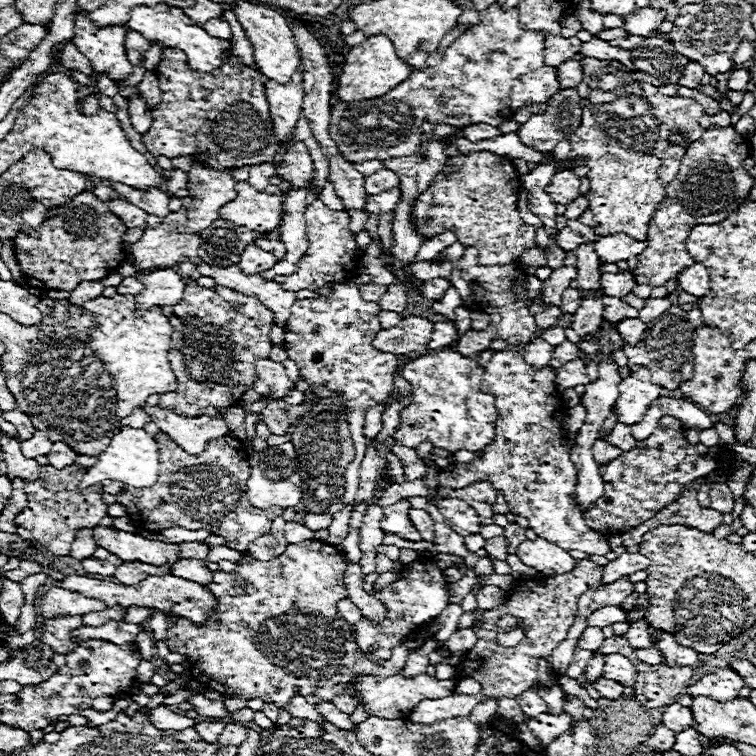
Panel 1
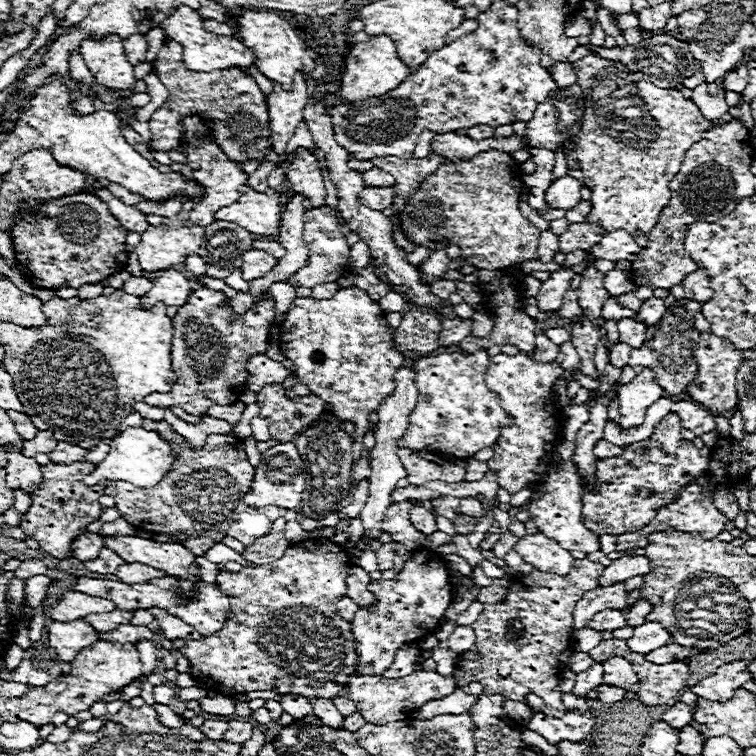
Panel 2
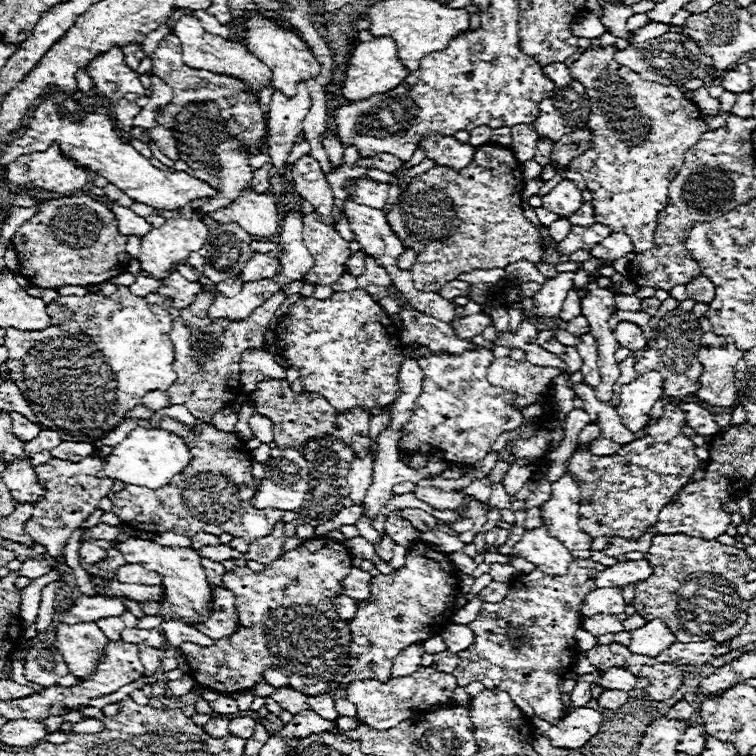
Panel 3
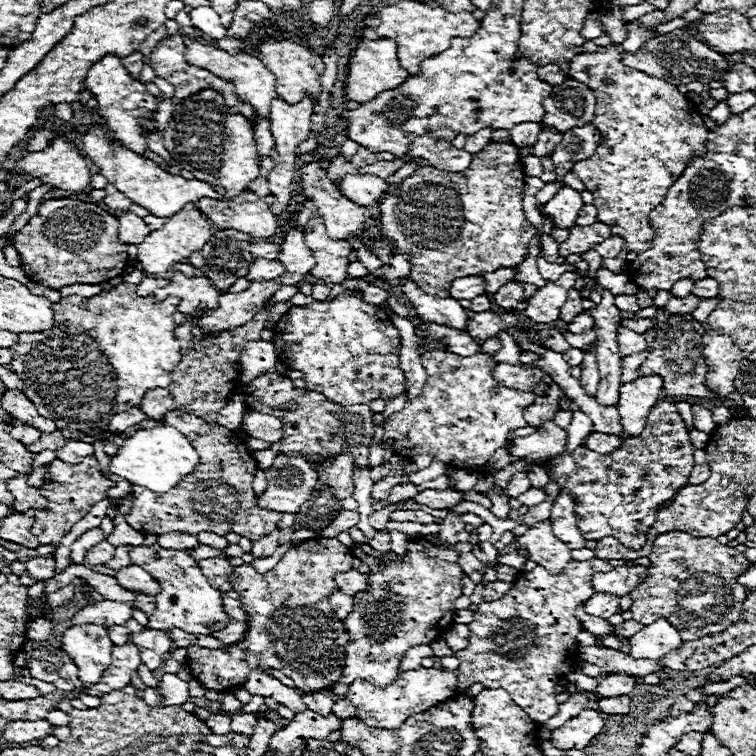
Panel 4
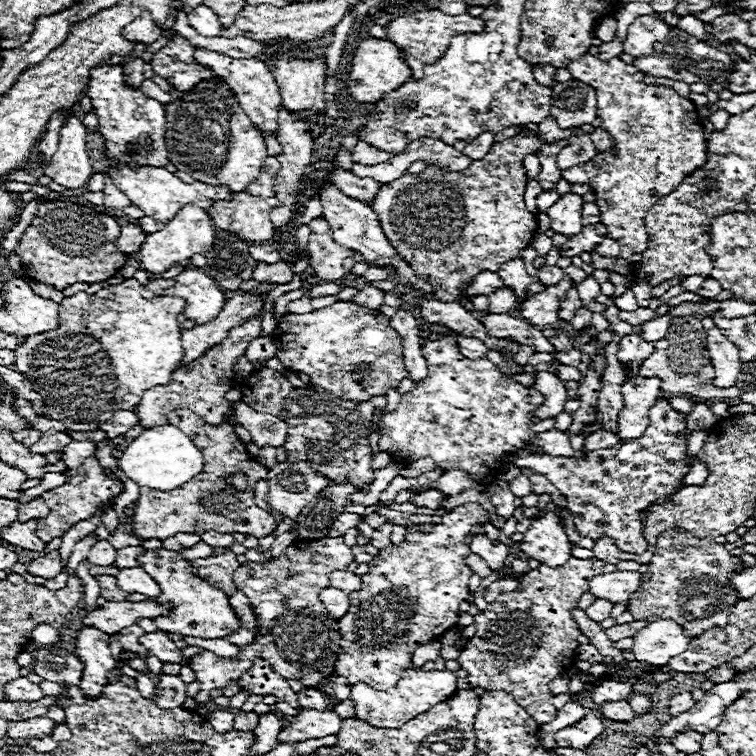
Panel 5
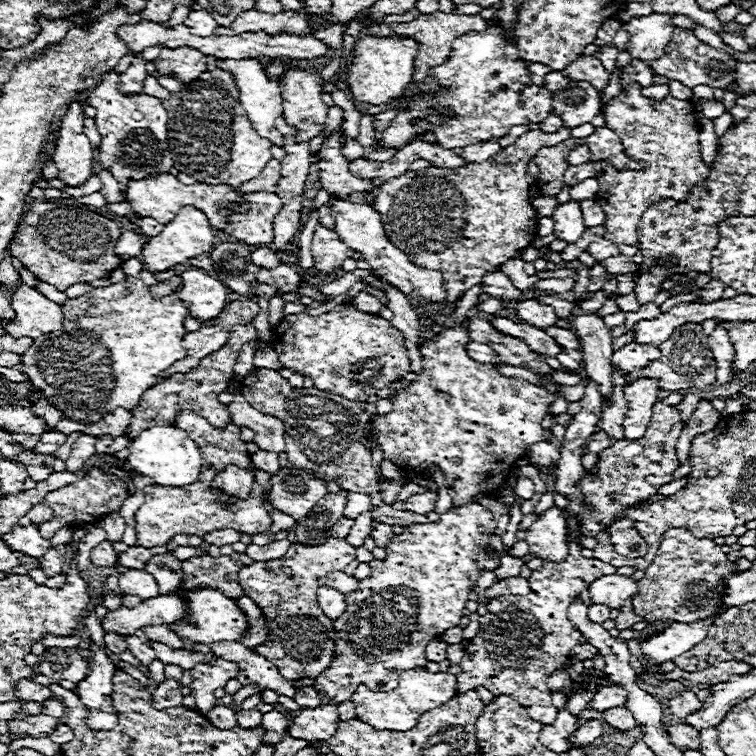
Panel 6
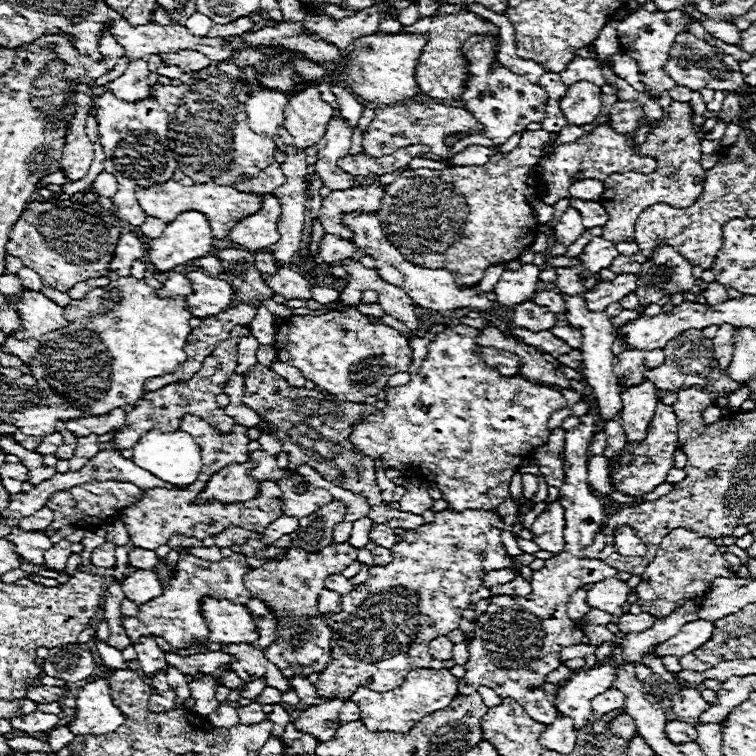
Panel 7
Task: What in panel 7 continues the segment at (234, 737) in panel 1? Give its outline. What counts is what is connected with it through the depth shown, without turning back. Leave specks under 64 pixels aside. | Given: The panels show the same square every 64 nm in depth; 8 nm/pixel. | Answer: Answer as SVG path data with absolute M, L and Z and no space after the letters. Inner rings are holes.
M250 702L248 706L240 706L238 708L238 716L240 716L240 724L250 726L250 724L258 724L262 720L266 720L266 714L262 712L262 704L260 702Z

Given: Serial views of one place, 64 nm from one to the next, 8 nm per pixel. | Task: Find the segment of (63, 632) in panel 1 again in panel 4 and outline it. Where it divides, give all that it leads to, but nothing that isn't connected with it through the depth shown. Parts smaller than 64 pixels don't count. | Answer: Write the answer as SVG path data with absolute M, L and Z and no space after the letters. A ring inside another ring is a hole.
M96 624L72 626L64 632L62 650L72 656L78 666L78 678L86 688L98 684L112 660L114 644L108 638L108 632Z

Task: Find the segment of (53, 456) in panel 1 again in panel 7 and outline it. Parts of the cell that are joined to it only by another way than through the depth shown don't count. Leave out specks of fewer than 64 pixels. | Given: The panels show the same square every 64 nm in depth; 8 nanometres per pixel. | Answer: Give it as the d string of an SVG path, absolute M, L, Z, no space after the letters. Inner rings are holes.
M84 436L84 438L78 438L78 444L76 444L76 458L70 460L70 470L80 470L98 450L102 450L104 444L98 442L98 436Z

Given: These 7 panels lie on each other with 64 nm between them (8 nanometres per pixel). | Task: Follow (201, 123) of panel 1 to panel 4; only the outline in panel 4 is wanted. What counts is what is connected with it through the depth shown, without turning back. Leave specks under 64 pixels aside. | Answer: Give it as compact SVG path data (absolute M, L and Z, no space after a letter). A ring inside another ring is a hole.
M174 34L174 36L170 36L170 38L166 38L166 40L158 42L158 46L156 46L156 48L152 50L152 54L148 56L150 66L154 68L156 76L160 76L160 78L168 80L168 82L176 88L176 94L174 94L174 102L176 102L176 104L178 104L180 100L184 100L186 96L192 96L192 94L196 94L196 92L200 92L202 88L214 88L214 90L218 90L218 92L222 92L222 94L224 94L226 104L228 104L234 112L238 112L238 114L246 116L248 120L254 120L254 110L234 94L234 84L232 84L232 82L226 82L226 80L222 80L222 78L214 76L212 72L208 72L208 70L204 70L204 68L196 68L196 66L188 64L188 62L186 62L184 52L186 52L184 38L182 38L180 34Z

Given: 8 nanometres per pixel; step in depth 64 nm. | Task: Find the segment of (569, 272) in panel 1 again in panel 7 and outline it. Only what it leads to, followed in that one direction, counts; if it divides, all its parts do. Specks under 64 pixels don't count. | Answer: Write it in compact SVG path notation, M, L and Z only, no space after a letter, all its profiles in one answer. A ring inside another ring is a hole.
M528 300L524 304L514 306L514 316L510 324L514 328L528 328L532 332L542 332L542 330L550 330L556 326L556 314Z

